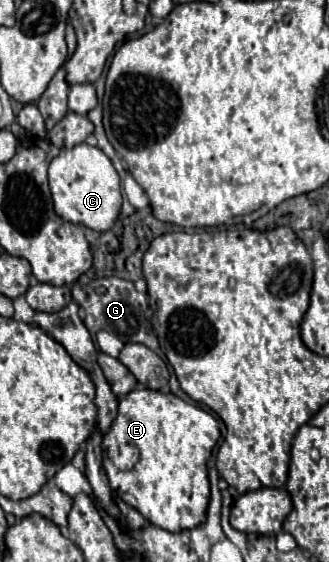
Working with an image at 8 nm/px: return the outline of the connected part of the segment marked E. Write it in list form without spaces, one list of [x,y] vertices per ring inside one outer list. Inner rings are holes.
[[[136,388],[118,404],[118,416],[102,440],[104,470],[112,490],[150,524],[168,532],[206,522],[210,482],[206,462],[220,438],[218,420],[174,394]]]

